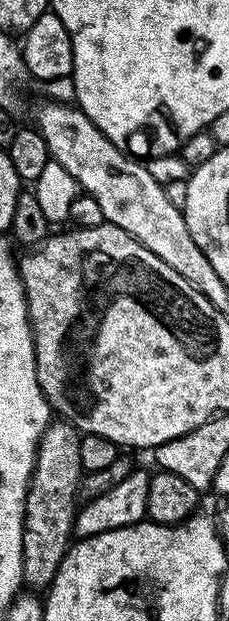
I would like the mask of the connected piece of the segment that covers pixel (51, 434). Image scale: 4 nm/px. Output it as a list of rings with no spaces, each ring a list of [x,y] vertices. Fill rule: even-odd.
[[[57,418],[41,435],[37,461],[29,479],[23,518],[22,581],[30,589],[45,590],[53,583],[55,574],[69,552],[74,539],[73,522],[79,511],[78,496],[83,469],[79,462],[81,436],[72,424]],[[73,499],[75,501],[73,501]],[[41,588],[41,589],[37,589]]]

